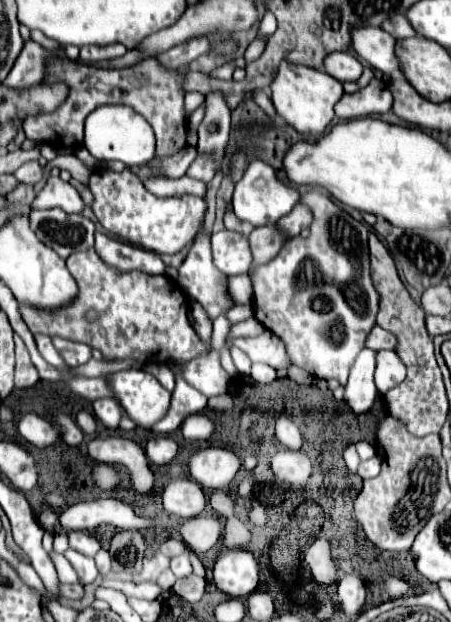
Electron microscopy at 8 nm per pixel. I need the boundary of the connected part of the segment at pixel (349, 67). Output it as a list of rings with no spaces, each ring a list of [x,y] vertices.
[[[335,52],[327,56],[325,72],[337,78],[339,82],[355,82],[359,80],[363,66],[351,52]]]

